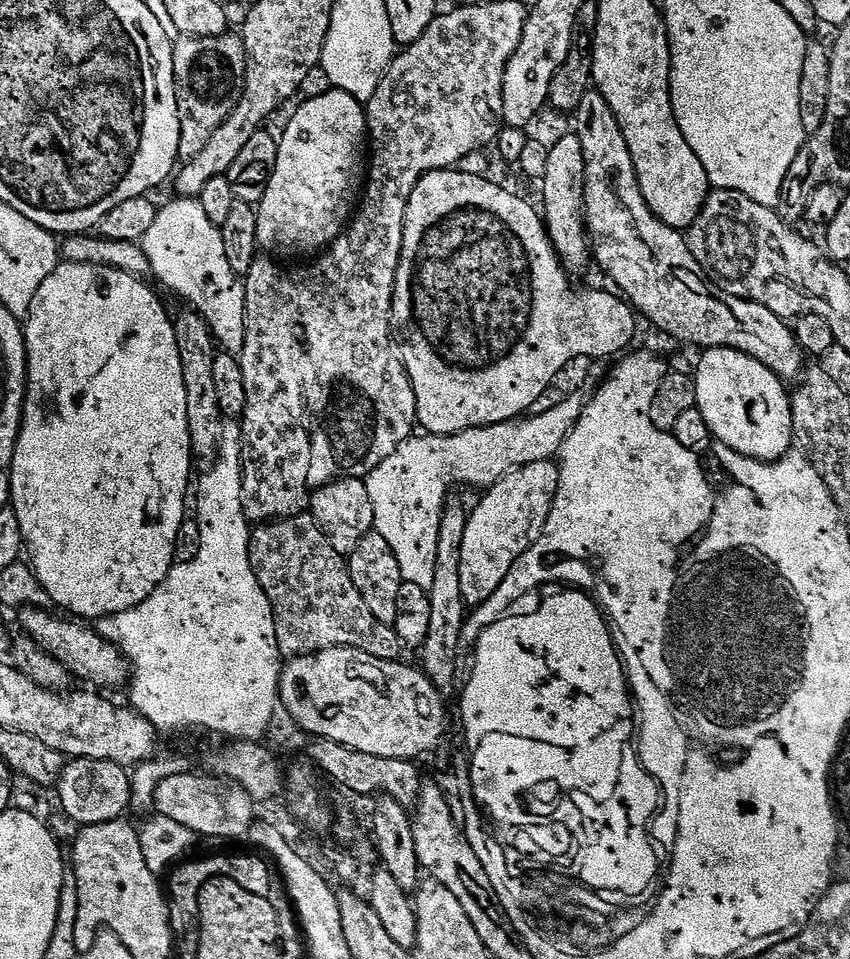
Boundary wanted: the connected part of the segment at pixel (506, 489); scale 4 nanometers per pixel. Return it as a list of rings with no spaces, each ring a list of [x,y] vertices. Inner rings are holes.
[[[543,460],[530,462],[526,466],[517,468],[515,472],[506,473],[502,479],[485,491],[488,493],[481,498],[480,505],[469,514],[468,521],[464,524],[464,533],[460,536],[460,561],[456,564],[456,580],[460,583],[459,599],[465,605],[485,604],[498,590],[498,586],[502,586],[514,562],[520,560],[520,555],[532,544],[538,530],[543,529],[552,509],[559,481],[559,467],[552,460]]]

